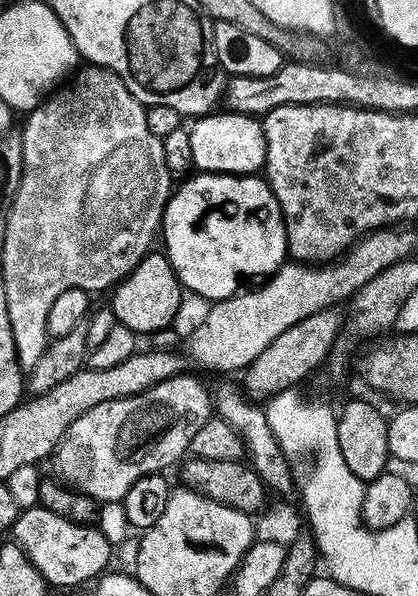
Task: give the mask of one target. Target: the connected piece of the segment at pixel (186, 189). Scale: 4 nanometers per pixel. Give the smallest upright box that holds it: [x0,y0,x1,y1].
[160,174,287,302]

